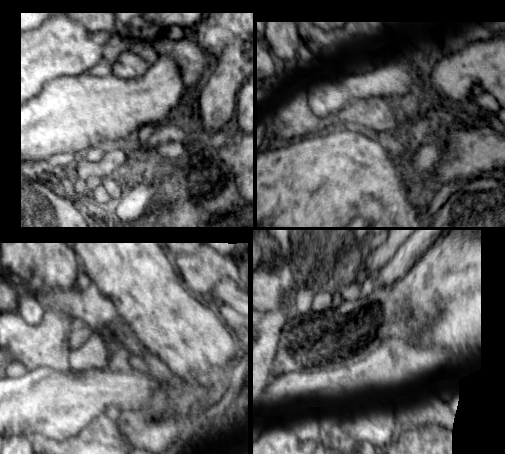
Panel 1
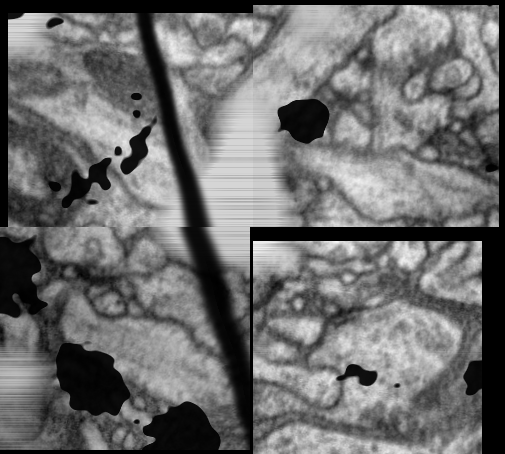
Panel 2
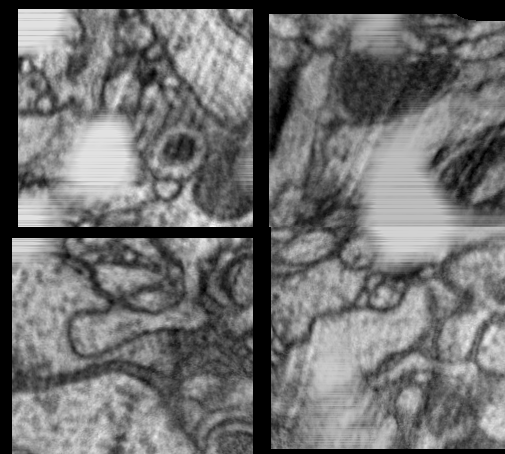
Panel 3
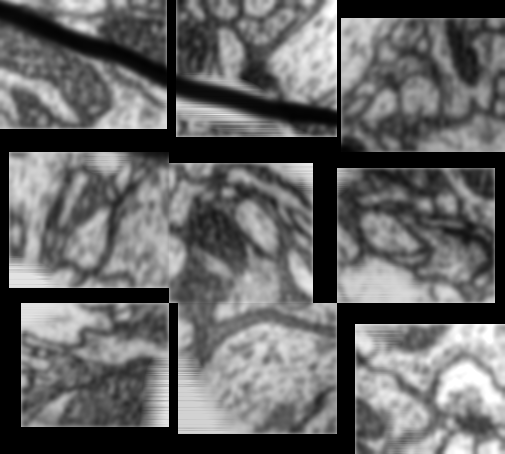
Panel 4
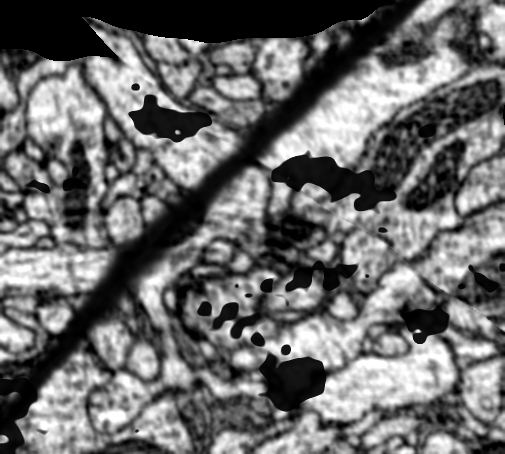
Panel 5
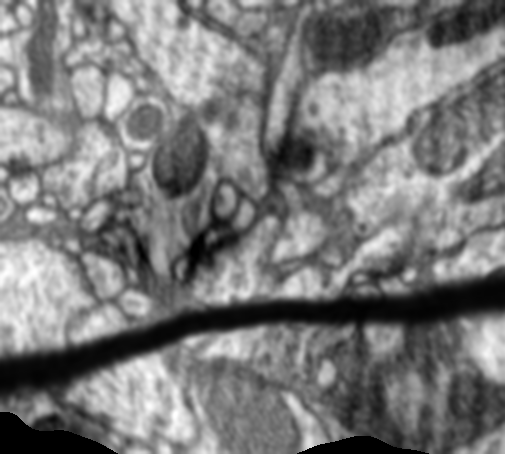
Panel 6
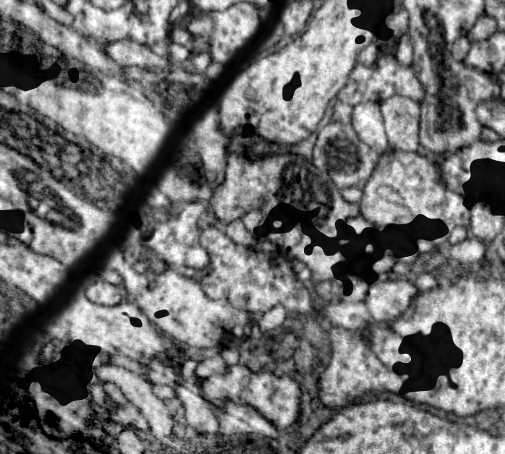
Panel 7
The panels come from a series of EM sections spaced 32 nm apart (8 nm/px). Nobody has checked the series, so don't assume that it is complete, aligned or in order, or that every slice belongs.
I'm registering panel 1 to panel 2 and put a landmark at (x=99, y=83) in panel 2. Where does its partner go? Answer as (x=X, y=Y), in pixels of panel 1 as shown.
(x=375, y=336)

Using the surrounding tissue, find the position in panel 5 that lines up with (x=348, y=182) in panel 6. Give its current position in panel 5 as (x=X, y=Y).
(x=346, y=244)

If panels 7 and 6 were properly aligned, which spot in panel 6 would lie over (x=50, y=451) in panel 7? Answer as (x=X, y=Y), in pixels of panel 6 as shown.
(x=401, y=395)

